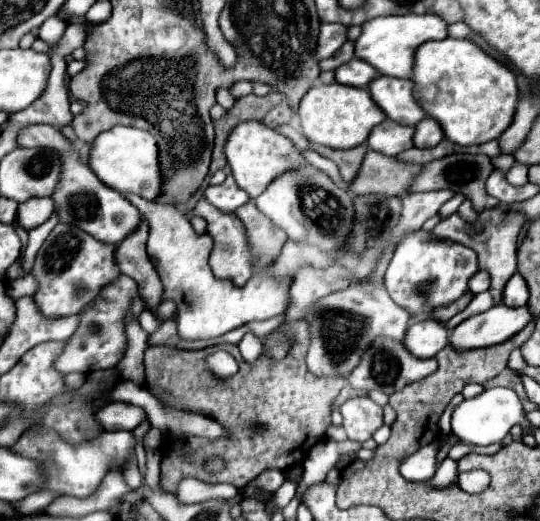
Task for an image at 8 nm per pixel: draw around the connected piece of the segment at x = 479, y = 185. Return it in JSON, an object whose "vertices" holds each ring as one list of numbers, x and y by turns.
{"vertices":[[447,155,441,159,435,159,427,163,421,171,421,175,415,179,411,191,435,191,435,189,451,189,457,193,463,193,471,199,473,209,481,213,489,207,489,195,485,191,485,181,493,171,493,163,487,155]]}

